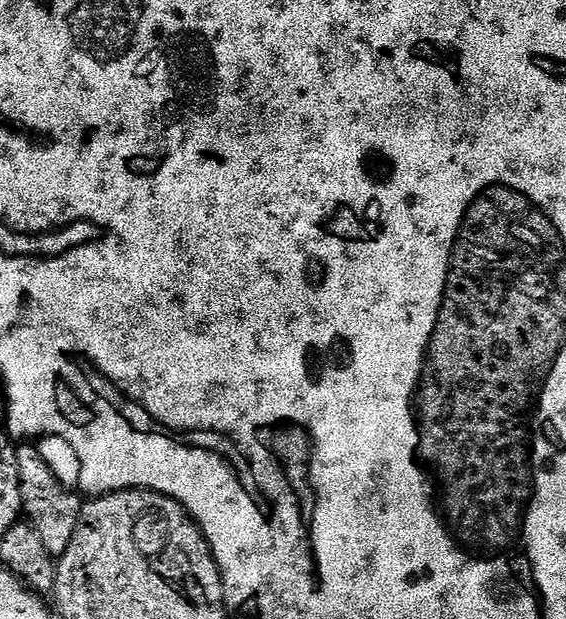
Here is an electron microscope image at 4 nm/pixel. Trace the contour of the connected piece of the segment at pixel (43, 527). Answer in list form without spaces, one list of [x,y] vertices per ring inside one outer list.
[[[22,445],[16,447],[16,464],[24,506],[23,514],[27,522],[31,523],[38,533],[38,537],[42,537],[42,545],[46,545],[46,549],[53,557],[59,557],[66,553],[74,537],[74,529],[80,520],[82,499],[75,490],[74,492],[67,491],[60,484],[60,479],[52,472],[51,465],[32,448],[32,445],[24,446],[28,447],[22,447]]]

